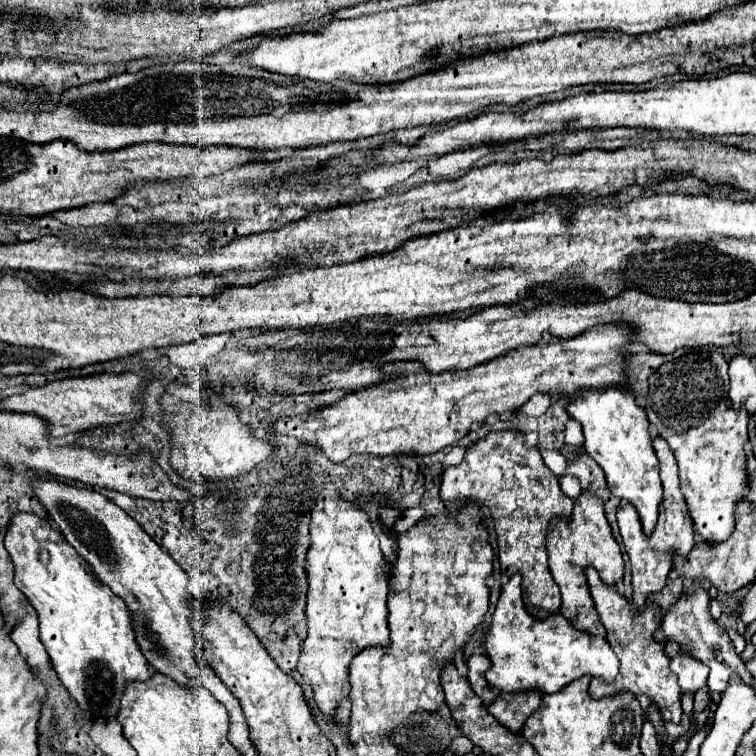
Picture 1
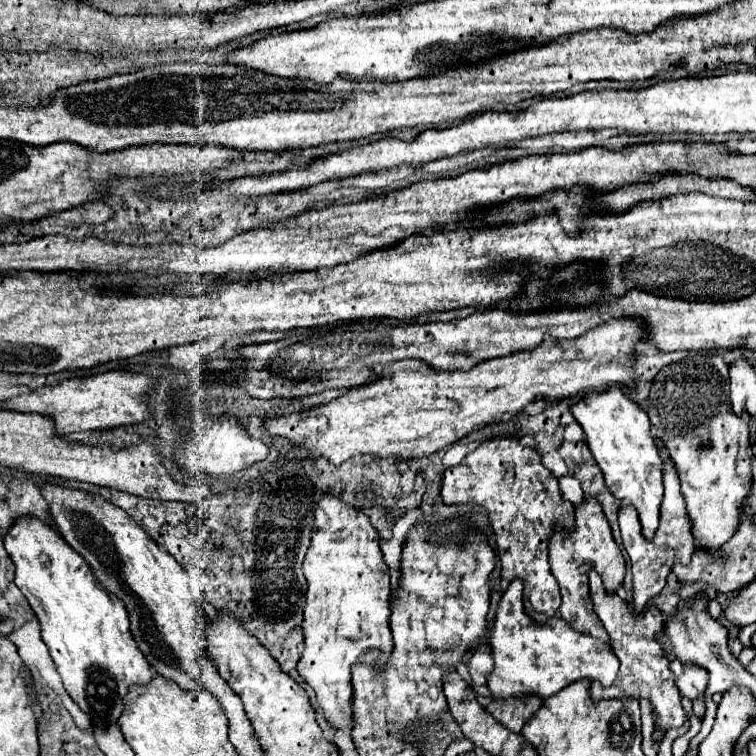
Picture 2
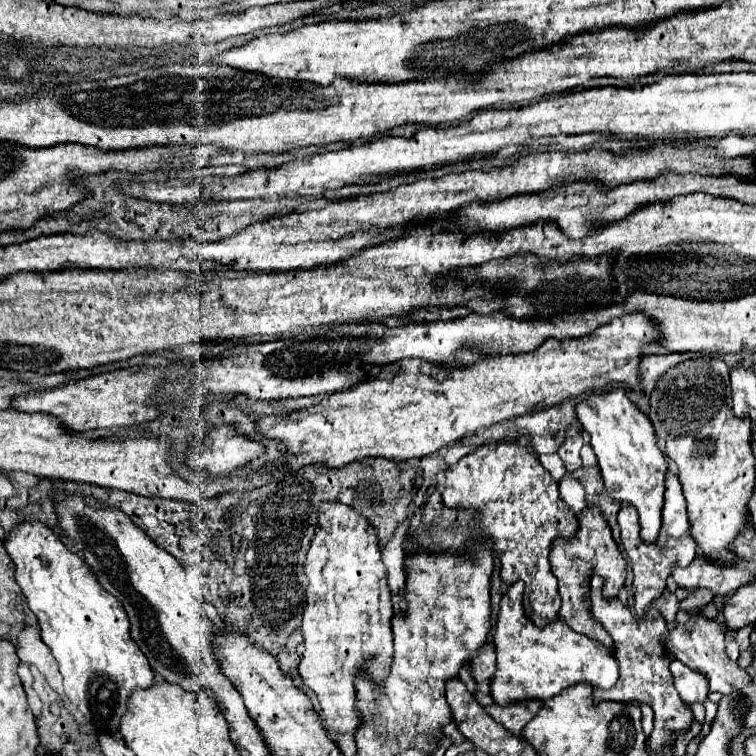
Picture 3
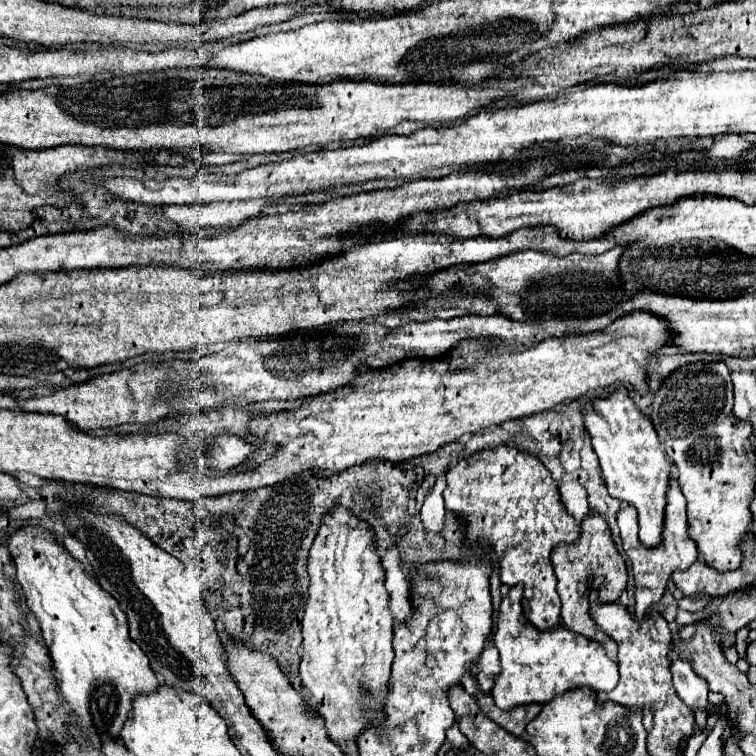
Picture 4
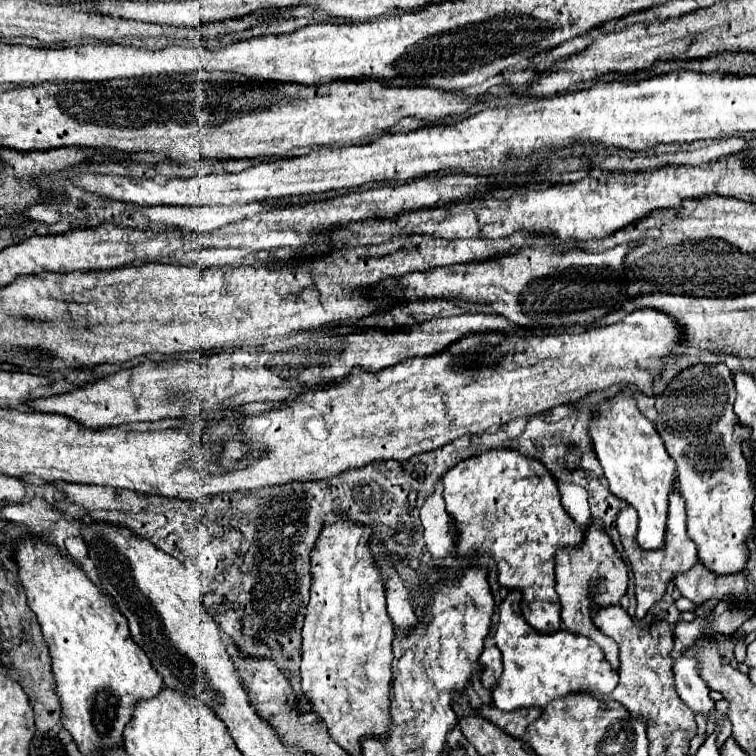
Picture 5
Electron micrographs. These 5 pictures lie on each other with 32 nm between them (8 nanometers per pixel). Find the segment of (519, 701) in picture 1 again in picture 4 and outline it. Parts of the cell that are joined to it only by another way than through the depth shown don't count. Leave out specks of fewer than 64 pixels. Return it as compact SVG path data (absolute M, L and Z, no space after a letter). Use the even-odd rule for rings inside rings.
M480 698L478 704L486 716L490 716L496 724L500 724L504 730L508 730L514 736L522 736L526 724L534 720L542 708L540 704L526 704L524 708L502 710L502 708L496 708L496 704L488 702L488 698Z

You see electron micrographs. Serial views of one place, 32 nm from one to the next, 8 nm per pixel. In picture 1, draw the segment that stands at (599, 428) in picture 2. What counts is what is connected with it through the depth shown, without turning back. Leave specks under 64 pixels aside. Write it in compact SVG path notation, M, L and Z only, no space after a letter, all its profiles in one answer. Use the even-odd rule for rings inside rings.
M622 390L584 392L566 404L566 412L576 422L580 422L584 434L582 448L604 470L612 494L636 506L644 532L650 534L656 526L658 506L662 500L662 484L658 476L658 460L650 444L646 412L636 406L632 394Z

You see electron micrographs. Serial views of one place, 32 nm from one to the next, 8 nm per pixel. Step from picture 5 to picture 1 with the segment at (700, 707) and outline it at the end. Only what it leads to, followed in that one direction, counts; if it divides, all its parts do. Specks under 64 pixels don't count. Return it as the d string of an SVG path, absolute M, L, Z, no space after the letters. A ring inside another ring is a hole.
M676 654L670 662L670 670L678 676L678 684L682 692L696 692L706 684L708 678L708 668L696 660L694 656L688 654Z

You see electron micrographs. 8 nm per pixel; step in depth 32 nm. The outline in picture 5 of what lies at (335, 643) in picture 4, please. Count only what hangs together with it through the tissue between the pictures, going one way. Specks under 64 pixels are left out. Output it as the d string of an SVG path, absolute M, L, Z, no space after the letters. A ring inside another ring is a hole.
M336 512L336 516L332 520L326 520L320 536L312 548L310 554L310 574L312 574L312 588L310 588L310 602L306 606L306 616L304 616L304 628L302 628L302 664L300 664L300 674L302 674L302 692L310 698L310 706L312 710L318 714L318 718L324 720L328 734L332 736L332 740L336 744L340 744L348 754L360 754L360 740L364 736L386 736L388 732L388 724L390 724L390 716L388 716L388 696L390 696L390 686L392 686L392 638L394 638L394 626L392 626L392 618L388 616L386 610L386 590L384 590L384 580L382 574L378 570L376 564L376 556L370 550L370 536L372 530L368 530L368 526L364 526L362 522L350 520L344 512Z

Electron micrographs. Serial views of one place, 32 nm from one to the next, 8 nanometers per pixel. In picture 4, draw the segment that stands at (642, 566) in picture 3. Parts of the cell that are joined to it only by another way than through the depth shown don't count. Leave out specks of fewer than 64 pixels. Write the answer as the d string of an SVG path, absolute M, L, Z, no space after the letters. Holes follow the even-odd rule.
M670 476L668 482L668 492L666 492L666 510L664 510L664 530L662 530L662 542L654 548L646 548L638 540L638 518L636 518L636 508L626 508L622 506L618 512L618 526L620 526L620 536L622 536L622 546L632 562L632 574L634 574L634 596L636 596L636 618L644 618L646 610L658 602L666 590L666 582L672 576L674 570L684 570L694 564L698 558L696 544L688 536L688 519L686 512L686 498L680 492L676 476Z

